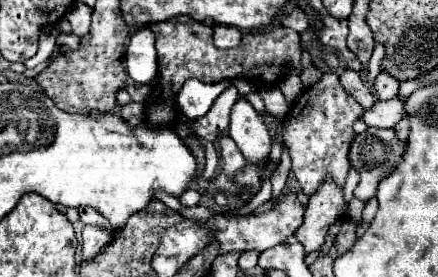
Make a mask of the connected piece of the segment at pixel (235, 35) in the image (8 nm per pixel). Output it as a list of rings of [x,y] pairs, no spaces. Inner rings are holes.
[[[216,25],[214,27],[214,45],[218,49],[230,49],[240,45],[242,41],[242,33],[236,27],[228,27],[228,25]]]

